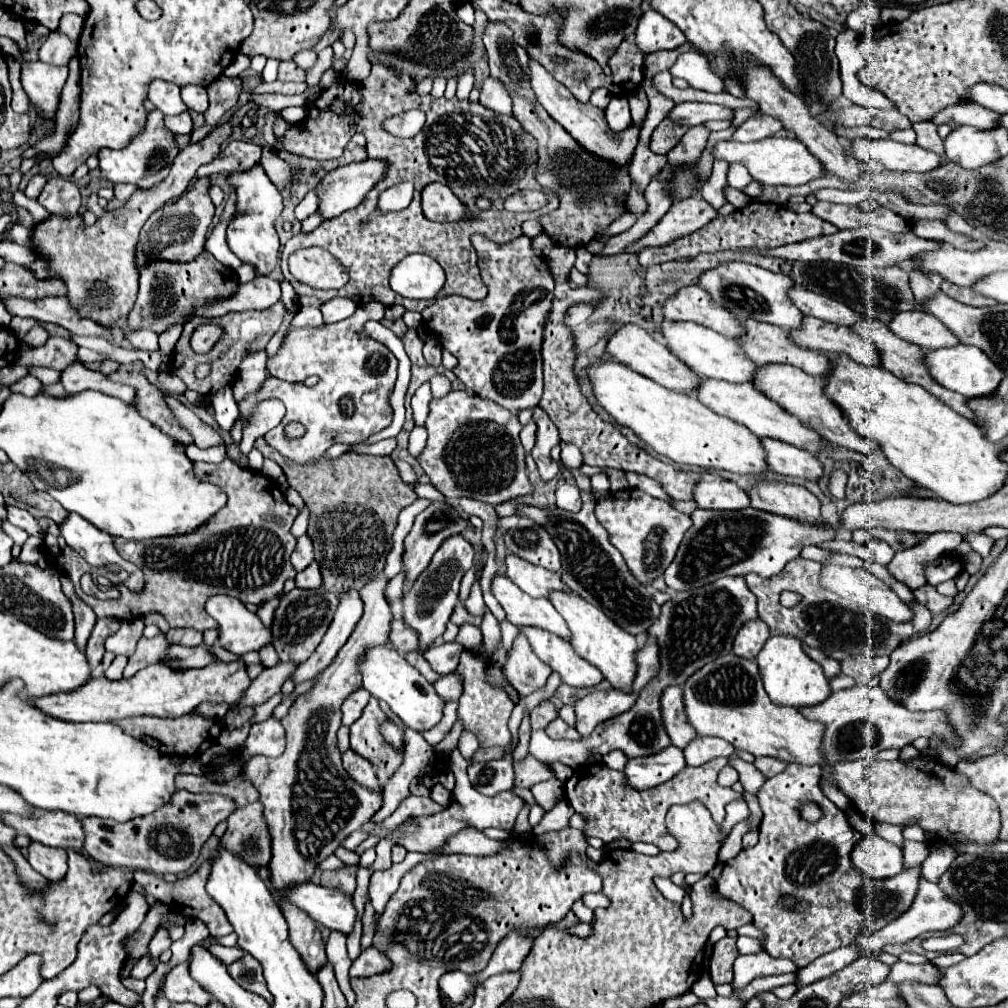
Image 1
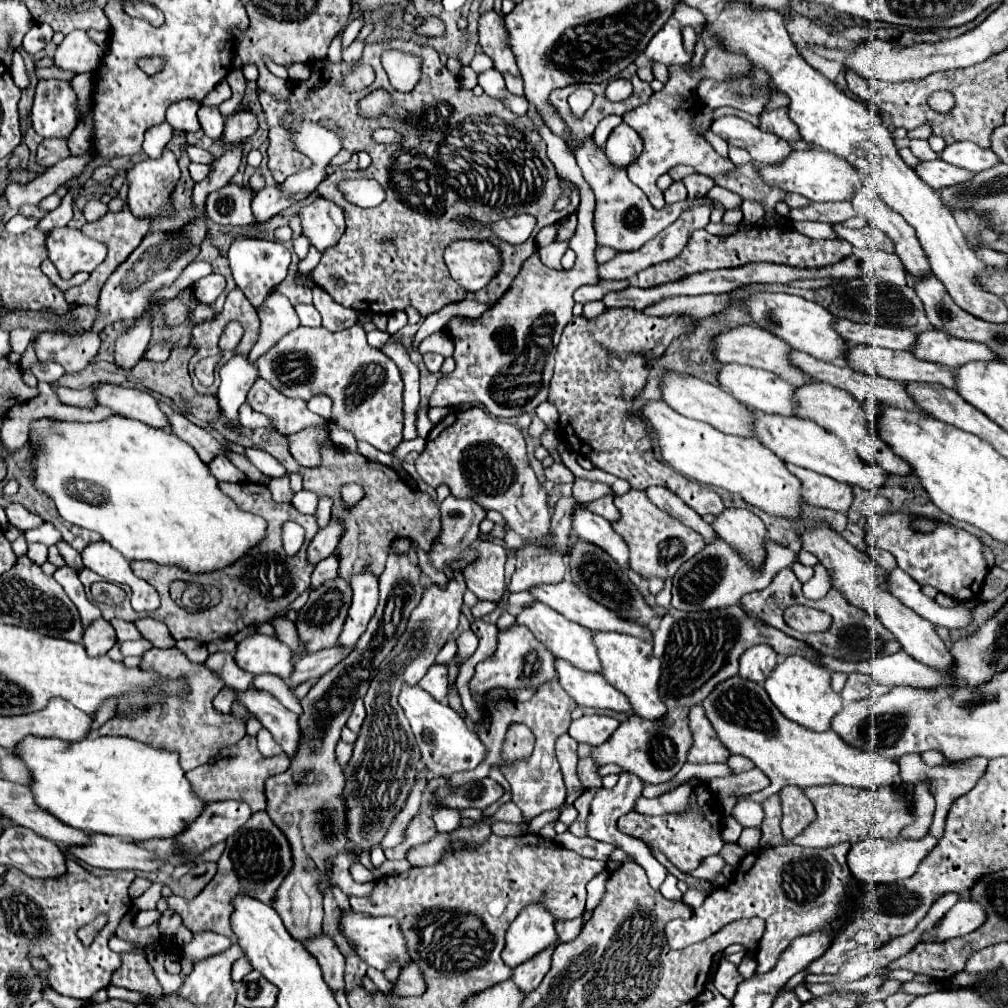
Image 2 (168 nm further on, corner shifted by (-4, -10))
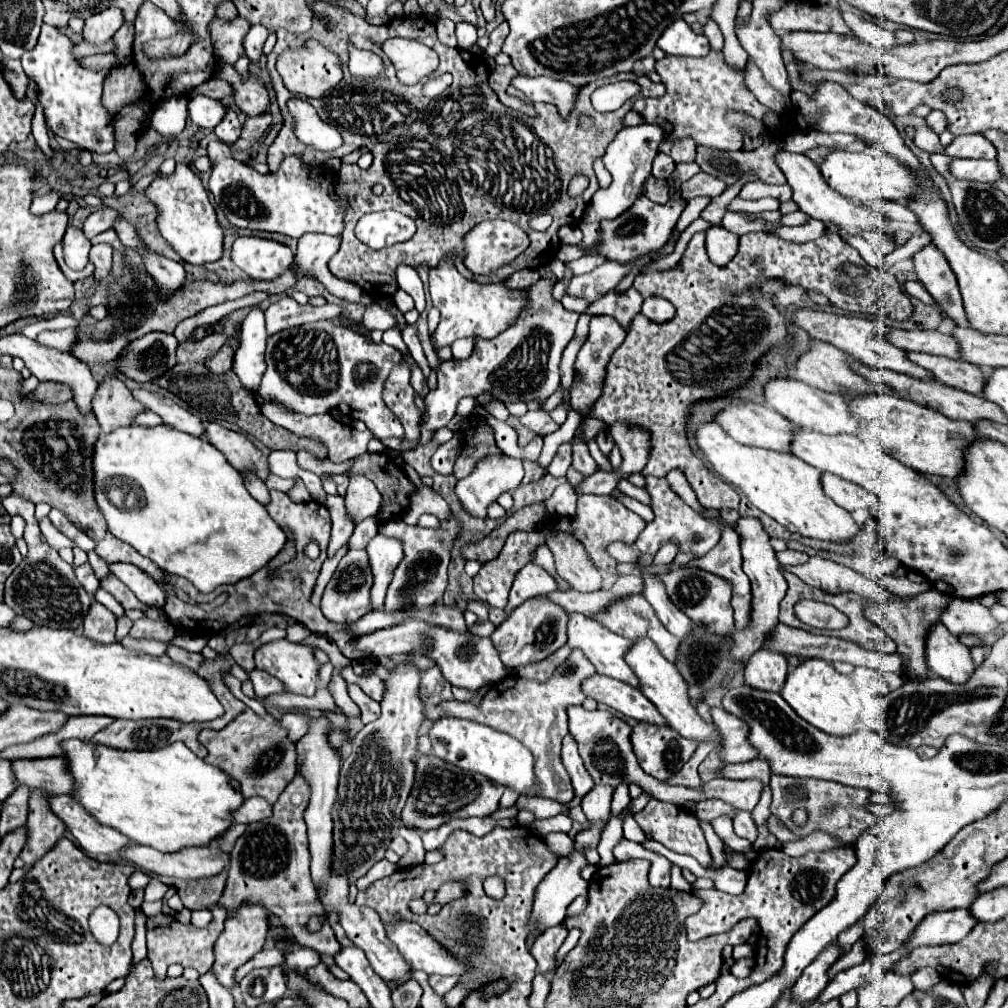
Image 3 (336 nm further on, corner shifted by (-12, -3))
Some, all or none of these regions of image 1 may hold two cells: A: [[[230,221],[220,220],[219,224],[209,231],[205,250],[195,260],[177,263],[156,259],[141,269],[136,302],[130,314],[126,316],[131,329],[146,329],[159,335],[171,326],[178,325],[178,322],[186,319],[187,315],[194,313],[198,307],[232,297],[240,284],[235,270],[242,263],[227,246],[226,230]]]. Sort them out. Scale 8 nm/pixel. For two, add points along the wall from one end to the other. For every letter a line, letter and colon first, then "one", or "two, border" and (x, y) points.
A: two, border (205, 250), (220, 261), (234, 271)

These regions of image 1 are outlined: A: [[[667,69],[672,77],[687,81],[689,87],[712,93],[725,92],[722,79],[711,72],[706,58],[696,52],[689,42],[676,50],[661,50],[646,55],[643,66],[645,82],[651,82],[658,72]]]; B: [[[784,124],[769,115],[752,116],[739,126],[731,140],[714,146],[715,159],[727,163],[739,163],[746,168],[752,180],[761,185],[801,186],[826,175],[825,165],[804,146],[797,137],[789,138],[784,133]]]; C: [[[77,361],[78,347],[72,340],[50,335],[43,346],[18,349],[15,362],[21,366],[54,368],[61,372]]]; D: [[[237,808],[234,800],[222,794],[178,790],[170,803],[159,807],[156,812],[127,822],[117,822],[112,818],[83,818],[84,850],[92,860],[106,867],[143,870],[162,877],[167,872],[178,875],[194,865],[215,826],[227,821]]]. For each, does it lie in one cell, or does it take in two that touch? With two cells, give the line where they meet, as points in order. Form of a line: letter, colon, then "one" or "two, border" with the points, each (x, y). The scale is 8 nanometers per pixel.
A: two, border (694, 51), (683, 52), (667, 68)
B: two, border (782, 133), (773, 134), (754, 141), (731, 140)
C: one
D: one

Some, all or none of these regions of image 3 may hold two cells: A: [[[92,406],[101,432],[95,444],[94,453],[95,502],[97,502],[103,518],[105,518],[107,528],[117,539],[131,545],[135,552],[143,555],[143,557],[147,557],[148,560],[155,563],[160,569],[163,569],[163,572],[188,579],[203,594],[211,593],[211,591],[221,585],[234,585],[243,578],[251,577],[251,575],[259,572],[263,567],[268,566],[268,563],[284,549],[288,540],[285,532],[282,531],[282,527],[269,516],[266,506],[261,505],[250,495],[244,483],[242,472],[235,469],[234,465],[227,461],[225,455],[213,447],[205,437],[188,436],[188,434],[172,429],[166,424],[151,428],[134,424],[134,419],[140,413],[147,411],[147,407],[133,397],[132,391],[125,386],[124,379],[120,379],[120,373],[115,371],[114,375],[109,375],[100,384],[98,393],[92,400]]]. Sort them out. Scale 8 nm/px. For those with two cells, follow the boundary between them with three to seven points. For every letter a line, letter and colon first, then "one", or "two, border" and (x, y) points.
A: two, border (134, 424), (116, 428), (111, 432), (101, 433)

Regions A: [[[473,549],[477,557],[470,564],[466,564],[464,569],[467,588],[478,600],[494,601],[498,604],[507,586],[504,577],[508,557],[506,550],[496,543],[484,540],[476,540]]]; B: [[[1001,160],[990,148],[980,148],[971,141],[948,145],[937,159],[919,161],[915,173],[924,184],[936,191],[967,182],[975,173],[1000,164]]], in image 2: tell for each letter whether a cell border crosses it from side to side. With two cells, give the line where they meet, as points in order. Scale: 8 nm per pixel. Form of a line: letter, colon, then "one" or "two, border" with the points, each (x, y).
A: one
B: two, border (939, 157), (948, 163), (963, 167), (974, 173)

